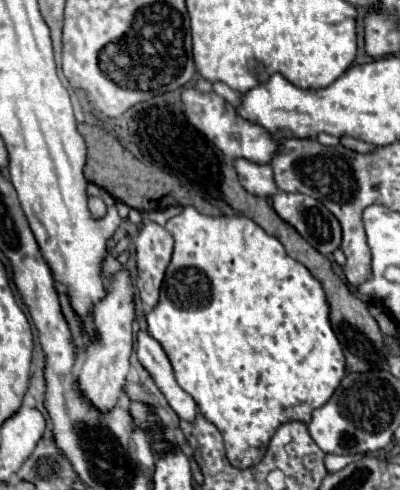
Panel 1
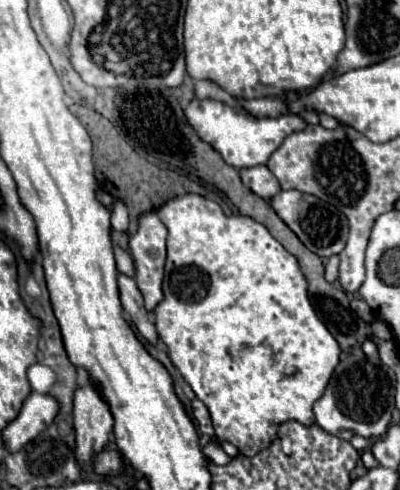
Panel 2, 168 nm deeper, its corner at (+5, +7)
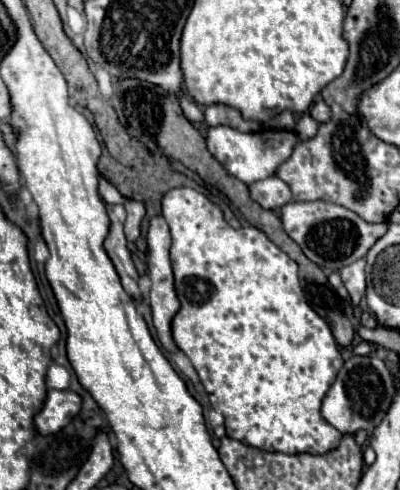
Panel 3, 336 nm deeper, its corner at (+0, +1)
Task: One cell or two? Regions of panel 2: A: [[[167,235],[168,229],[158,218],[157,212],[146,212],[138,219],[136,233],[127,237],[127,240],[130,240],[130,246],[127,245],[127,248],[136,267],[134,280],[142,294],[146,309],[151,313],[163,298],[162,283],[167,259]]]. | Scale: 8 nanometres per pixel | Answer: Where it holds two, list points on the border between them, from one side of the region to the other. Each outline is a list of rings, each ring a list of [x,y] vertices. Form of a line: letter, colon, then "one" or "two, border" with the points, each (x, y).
A: one

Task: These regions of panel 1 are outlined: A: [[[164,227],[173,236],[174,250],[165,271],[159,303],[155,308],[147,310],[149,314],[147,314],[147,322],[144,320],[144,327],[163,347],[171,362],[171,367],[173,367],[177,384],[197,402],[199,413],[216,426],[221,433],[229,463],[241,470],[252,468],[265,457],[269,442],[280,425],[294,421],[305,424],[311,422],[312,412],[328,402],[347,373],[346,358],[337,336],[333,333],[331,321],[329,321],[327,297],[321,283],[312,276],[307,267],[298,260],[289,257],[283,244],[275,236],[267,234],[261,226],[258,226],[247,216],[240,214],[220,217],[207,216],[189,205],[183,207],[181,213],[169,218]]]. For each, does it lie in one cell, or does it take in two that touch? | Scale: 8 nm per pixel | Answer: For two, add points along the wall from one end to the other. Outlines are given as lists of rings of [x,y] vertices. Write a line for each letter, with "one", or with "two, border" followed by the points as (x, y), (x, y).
A: one

